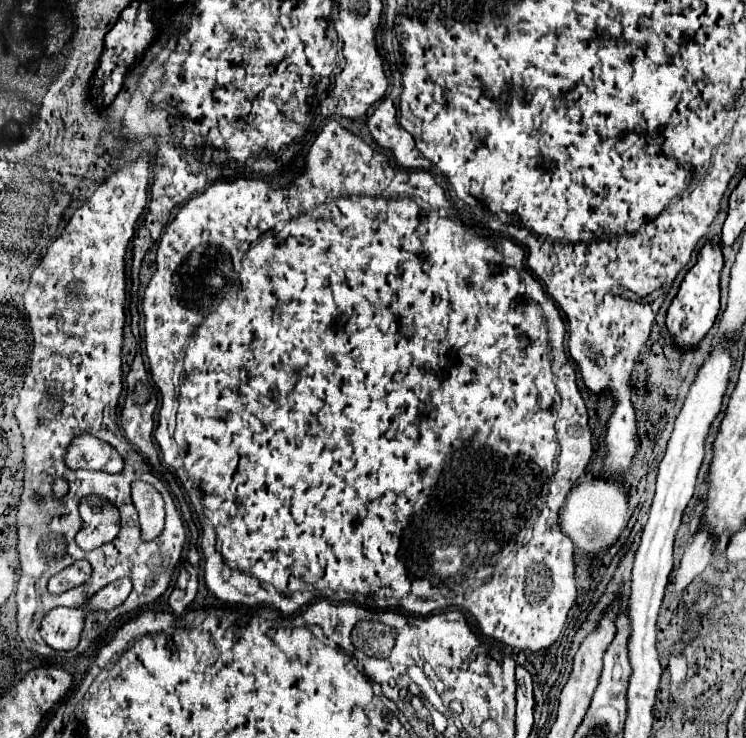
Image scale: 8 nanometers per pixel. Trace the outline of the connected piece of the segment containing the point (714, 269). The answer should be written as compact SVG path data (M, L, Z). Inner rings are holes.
M706 243L698 253L696 265L686 273L672 305L668 307L666 325L668 325L668 331L674 335L674 345L680 351L688 351L690 347L698 345L698 341L708 333L708 329L716 321L716 315L720 311L720 269L722 265L724 265L722 245Z

